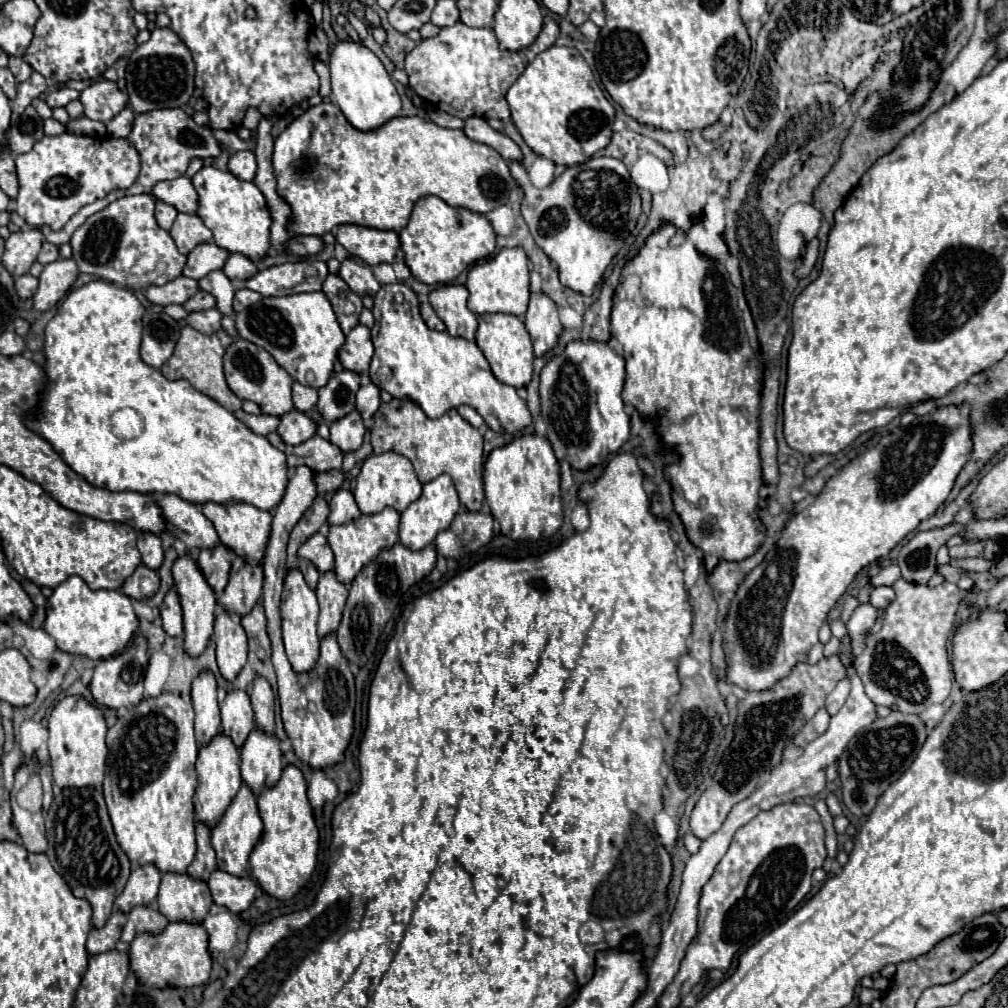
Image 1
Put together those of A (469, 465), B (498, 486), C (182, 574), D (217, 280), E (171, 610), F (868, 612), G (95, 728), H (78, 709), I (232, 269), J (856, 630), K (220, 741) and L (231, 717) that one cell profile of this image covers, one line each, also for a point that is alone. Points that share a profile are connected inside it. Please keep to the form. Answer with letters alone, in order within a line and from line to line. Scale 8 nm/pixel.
A
B
C
D
E
F J
G H
I
K
L

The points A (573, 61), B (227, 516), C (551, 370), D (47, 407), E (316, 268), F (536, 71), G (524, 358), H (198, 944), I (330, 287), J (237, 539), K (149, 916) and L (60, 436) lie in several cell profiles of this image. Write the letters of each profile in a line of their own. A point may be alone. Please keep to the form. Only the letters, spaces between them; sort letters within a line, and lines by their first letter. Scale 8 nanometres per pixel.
A F
B J
C
D L
E
G
H
I
K

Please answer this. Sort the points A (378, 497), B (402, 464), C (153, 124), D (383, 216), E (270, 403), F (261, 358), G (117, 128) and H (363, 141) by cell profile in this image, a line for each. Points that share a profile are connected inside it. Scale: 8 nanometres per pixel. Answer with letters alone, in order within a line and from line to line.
A B
C
D H
E F
G

